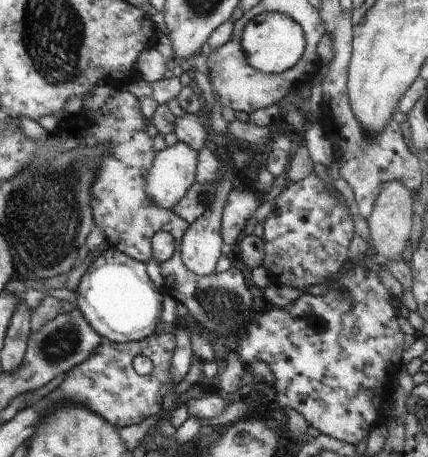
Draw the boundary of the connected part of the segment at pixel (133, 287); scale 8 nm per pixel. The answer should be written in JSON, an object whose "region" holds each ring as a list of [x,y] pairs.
{"region":[[[108,247],[97,257],[84,273],[80,284],[77,287],[77,305],[84,316],[84,319],[92,328],[105,340],[112,343],[136,342],[146,339],[155,331],[156,324],[162,325],[161,312],[163,309],[163,298],[146,271],[146,262],[132,259],[129,255],[124,255],[118,249]]]}

